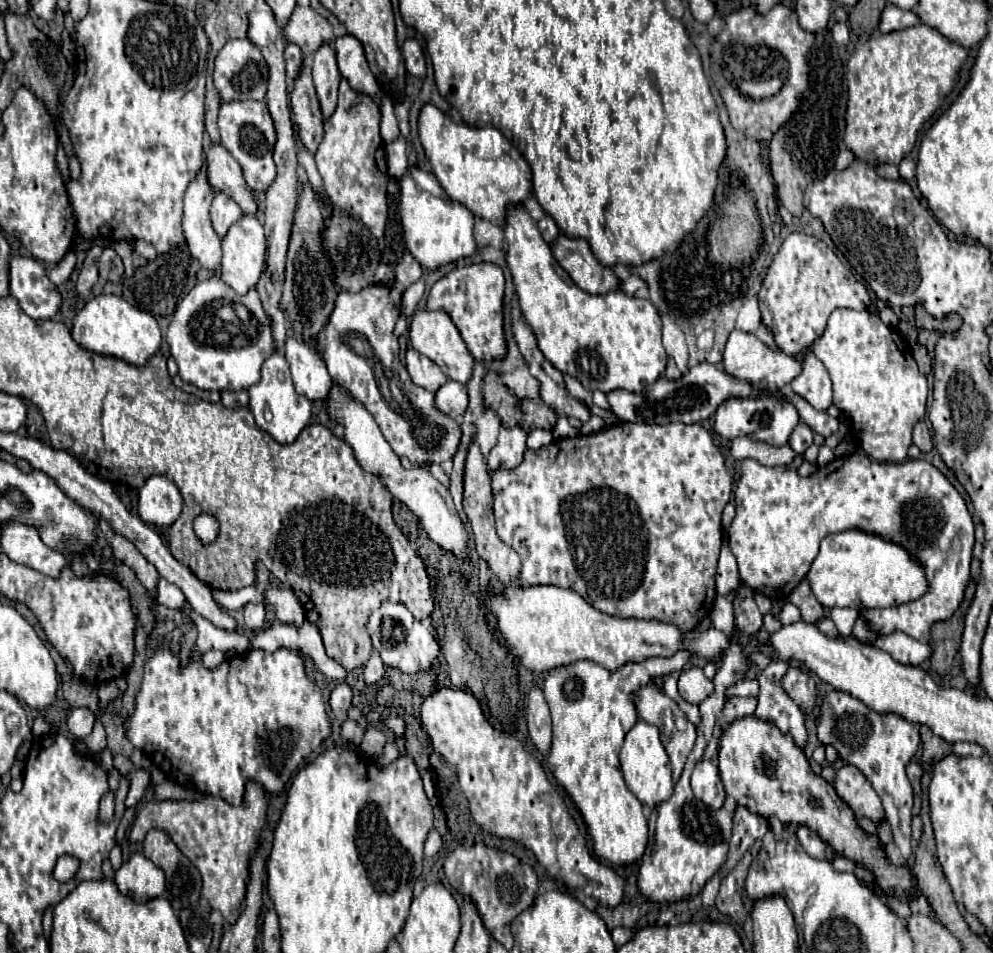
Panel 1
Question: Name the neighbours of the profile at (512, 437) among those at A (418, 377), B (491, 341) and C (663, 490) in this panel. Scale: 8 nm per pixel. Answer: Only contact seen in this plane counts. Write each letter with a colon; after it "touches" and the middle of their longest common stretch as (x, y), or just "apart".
A: apart
B: apart
C: touches (511, 468)

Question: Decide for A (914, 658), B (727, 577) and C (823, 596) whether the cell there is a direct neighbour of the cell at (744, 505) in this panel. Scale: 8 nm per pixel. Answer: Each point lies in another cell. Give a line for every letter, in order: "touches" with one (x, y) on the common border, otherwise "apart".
A: touches (905, 633)
B: touches (735, 558)
C: touches (887, 541)

